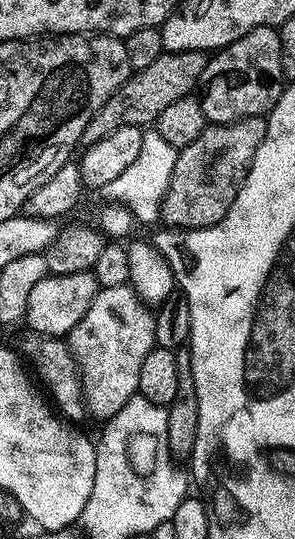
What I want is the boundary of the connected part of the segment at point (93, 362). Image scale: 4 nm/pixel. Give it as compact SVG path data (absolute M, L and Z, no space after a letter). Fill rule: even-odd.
M130 283L100 288L89 310L85 310L85 318L73 326L65 339L79 368L86 411L90 415L92 412L99 422L111 420L138 393L145 354L156 347L152 309L144 304Z

